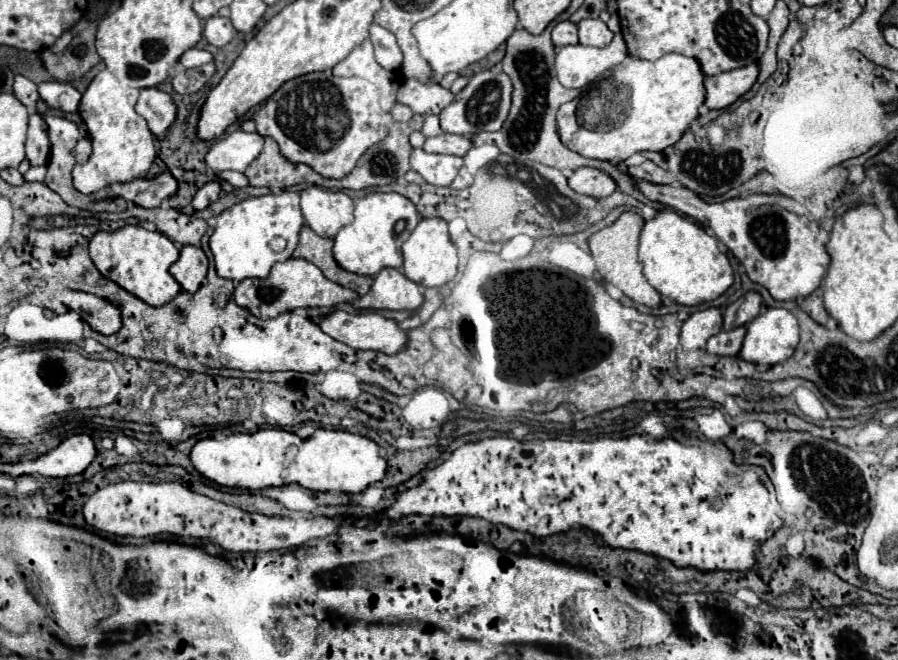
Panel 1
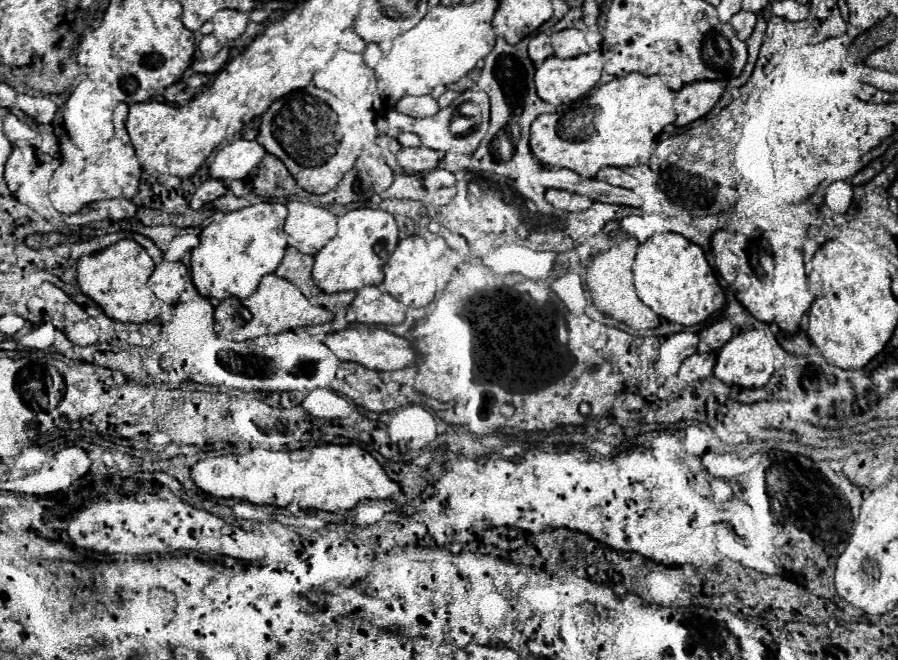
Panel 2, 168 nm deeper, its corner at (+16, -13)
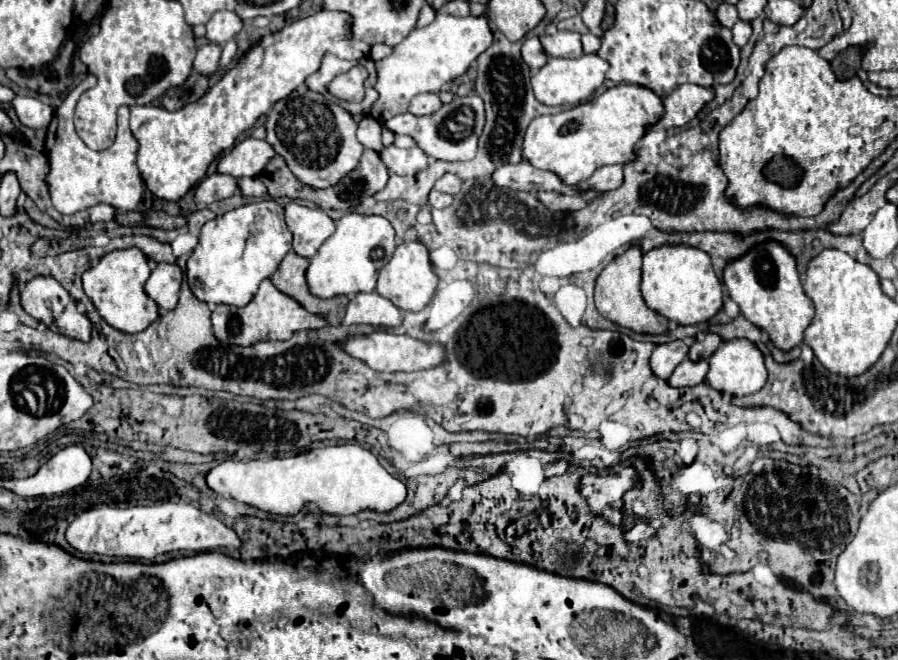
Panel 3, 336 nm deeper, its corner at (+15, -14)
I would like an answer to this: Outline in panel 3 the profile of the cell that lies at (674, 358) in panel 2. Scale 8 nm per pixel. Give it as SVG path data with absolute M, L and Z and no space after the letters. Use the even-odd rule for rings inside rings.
M681 340L655 346L649 366L657 378L667 380L673 374L673 370L677 368L677 364L687 358L687 352L689 352L689 346Z

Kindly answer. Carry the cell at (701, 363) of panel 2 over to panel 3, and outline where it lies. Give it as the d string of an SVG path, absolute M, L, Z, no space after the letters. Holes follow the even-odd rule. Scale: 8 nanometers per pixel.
M683 360L675 372L669 376L667 384L673 386L673 388L691 388L691 386L697 386L705 380L705 374L709 370L709 364L705 360L699 360L699 362L691 362L691 360Z

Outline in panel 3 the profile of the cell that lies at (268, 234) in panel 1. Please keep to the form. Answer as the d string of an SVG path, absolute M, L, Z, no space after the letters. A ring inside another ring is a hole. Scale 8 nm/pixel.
M273 200L239 206L217 216L201 228L199 244L187 260L187 284L193 296L213 309L221 304L245 306L257 294L259 284L277 270L291 250L293 234L289 232L283 208Z

